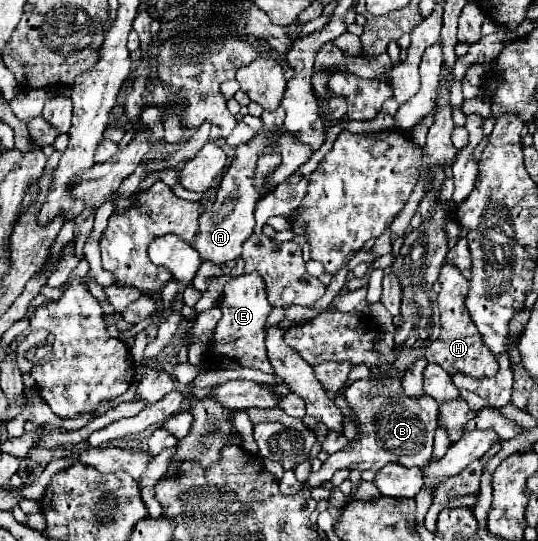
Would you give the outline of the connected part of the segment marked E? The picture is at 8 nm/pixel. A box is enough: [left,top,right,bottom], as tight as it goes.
[204,273,272,371]

